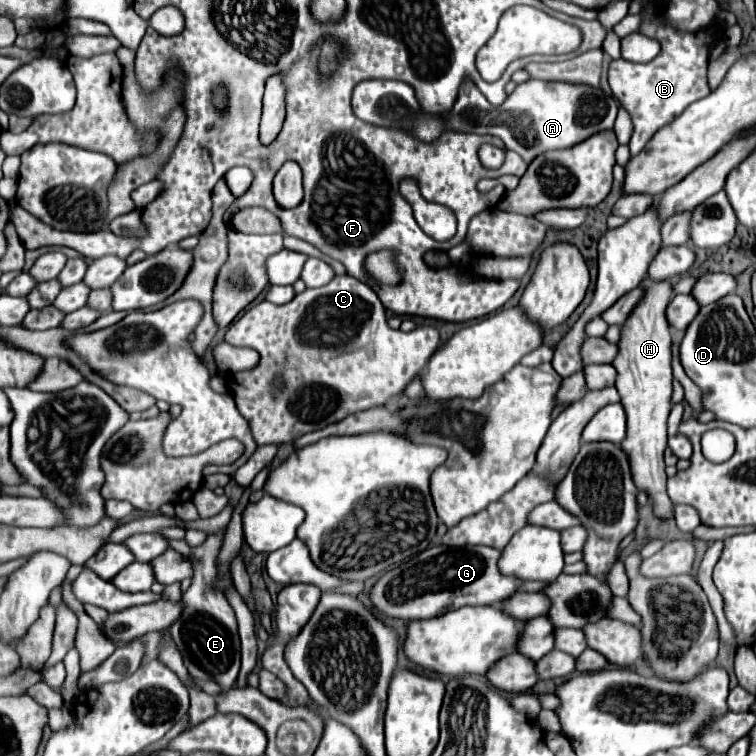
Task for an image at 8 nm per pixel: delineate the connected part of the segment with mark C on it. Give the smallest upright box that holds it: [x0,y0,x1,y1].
[225,276,439,444]

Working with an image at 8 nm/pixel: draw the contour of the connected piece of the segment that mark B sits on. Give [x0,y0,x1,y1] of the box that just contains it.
[609,14,719,156]

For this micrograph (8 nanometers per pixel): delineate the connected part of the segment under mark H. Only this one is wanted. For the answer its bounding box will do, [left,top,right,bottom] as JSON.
[613,278,673,518]

